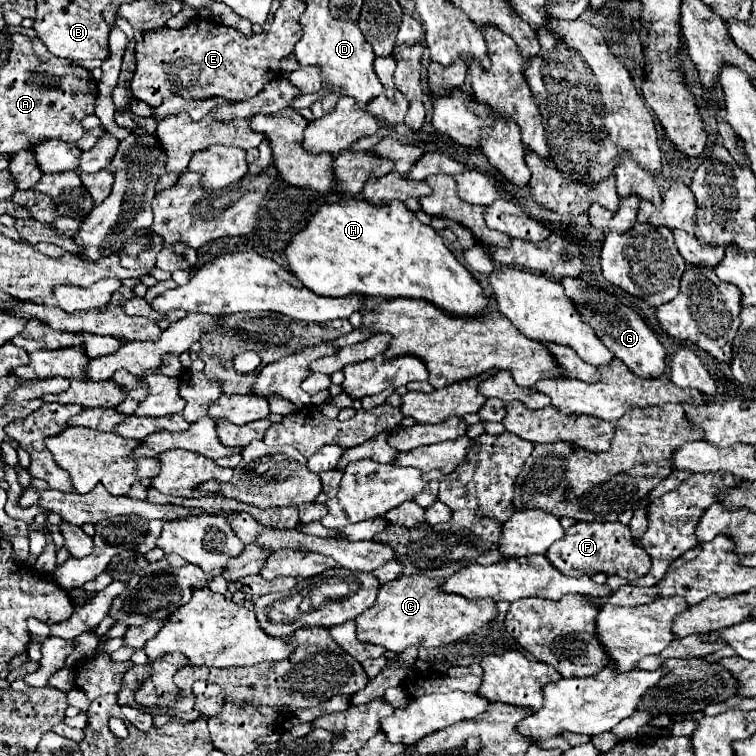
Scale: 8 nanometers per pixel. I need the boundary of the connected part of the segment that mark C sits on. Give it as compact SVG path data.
M426 575L396 577L380 587L376 603L356 617L356 633L362 643L380 645L386 651L402 653L406 647L440 647L454 643L478 627L490 623L498 611L492 599L464 599L460 595L442 593L438 585L442 579L428 579Z

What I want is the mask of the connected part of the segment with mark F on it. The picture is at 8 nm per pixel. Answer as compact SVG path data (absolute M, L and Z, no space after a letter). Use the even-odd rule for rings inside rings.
M618 521L614 523L574 523L566 533L564 539L552 543L552 547L546 551L546 559L564 575L578 577L578 575L592 575L592 573L606 573L606 575L620 575L626 577L628 567L634 577L626 577L630 581L640 579L646 553L642 547L634 545L634 539L628 531L628 525L622 525Z

